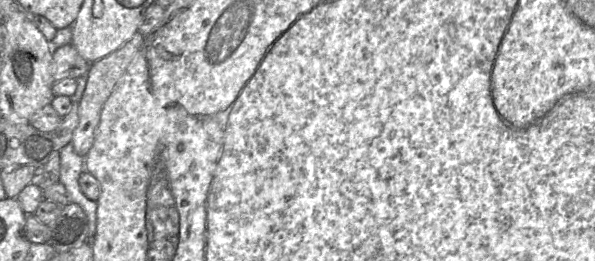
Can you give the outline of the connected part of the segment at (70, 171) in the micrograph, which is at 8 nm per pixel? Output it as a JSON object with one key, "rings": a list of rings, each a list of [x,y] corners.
{"rings":[[[72,144],[60,151],[60,183],[70,195],[70,202],[77,203],[85,211],[89,225],[89,241],[96,232],[97,202],[88,199],[79,185],[79,177],[85,171],[85,157],[79,156]]]}

